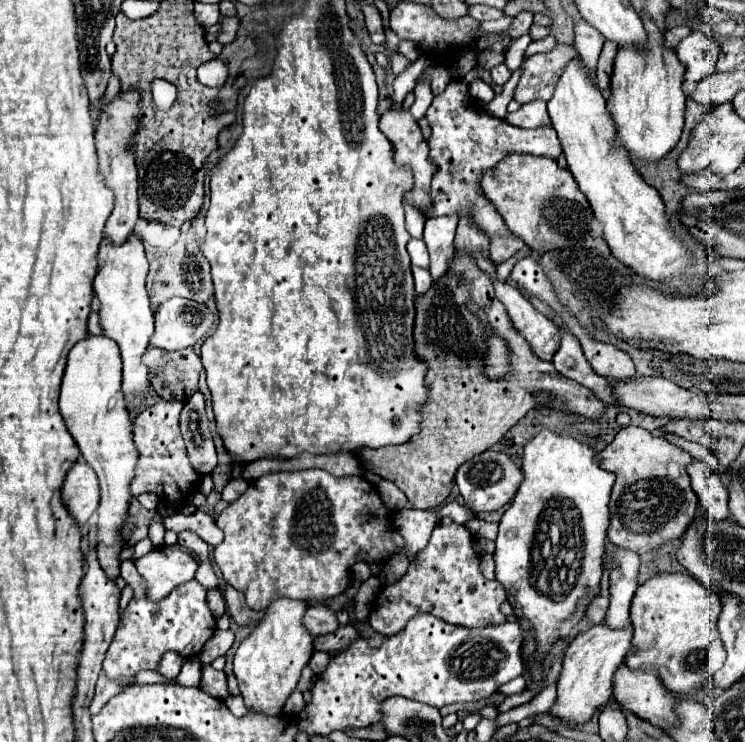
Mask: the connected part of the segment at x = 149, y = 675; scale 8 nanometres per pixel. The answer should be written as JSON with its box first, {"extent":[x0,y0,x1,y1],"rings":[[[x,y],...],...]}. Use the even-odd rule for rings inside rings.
{"extent":[134,671,176,683],"rings":[[[140,671],[138,677],[134,677],[134,683],[176,683],[176,679],[168,679],[158,671]]]}

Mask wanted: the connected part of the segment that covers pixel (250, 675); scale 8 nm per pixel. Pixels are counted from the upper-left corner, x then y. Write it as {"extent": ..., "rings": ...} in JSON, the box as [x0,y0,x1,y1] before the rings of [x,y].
{"extent":[234,599,314,715],"rings":[[[274,599],[254,631],[240,643],[234,655],[234,675],[244,703],[252,711],[278,715],[290,693],[296,689],[300,673],[314,653],[314,637],[302,623],[306,609],[308,603],[300,599]]]}

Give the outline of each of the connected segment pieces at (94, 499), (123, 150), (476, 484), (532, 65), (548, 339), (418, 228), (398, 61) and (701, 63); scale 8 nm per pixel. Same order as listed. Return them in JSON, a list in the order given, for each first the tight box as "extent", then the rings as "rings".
[{"extent":[62,463,100,525],"rings":[[[74,463],[62,485],[62,503],[76,521],[76,525],[86,525],[88,517],[96,511],[100,501],[96,473],[82,463]]]},{"extent":[96,91,140,245],"rings":[[[128,91],[124,95],[118,95],[112,103],[104,105],[102,115],[98,119],[96,127],[96,149],[98,149],[98,165],[100,173],[104,177],[106,187],[114,191],[114,209],[108,217],[108,223],[104,227],[104,237],[108,237],[114,245],[122,245],[128,235],[134,231],[136,221],[140,219],[138,213],[138,175],[136,175],[136,163],[134,163],[134,147],[132,147],[132,135],[138,127],[138,91]]]},{"extent":[456,449,522,513],"rings":[[[490,449],[476,455],[476,461],[468,461],[468,463],[460,465],[456,471],[456,485],[458,485],[466,505],[478,513],[494,511],[494,509],[500,509],[502,505],[506,505],[514,497],[520,483],[522,483],[522,471],[512,463],[512,459],[504,453],[490,451]]]},{"extent":[514,45,576,103],"rings":[[[556,45],[550,53],[540,53],[526,59],[514,99],[520,103],[530,103],[534,99],[548,101],[562,67],[574,57],[574,53],[576,51],[572,45]]]},{"extent":[474,251,560,361],"rings":[[[474,251],[474,254],[478,257],[480,269],[486,271],[488,275],[492,275],[494,285],[496,285],[496,295],[506,305],[514,327],[518,331],[522,331],[524,339],[530,343],[532,351],[540,359],[552,361],[554,353],[560,347],[560,331],[558,331],[558,327],[546,315],[542,315],[526,297],[520,297],[520,291],[516,291],[514,287],[510,287],[506,283],[496,281],[496,267],[486,263],[486,260],[481,255],[478,255],[476,251]]]},{"extent":[404,201,426,237],"rings":[[[404,201],[404,211],[406,211],[406,229],[412,237],[422,237],[422,231],[424,231],[424,221],[426,217],[422,217],[408,201]]]},{"extent":[391,52,412,76],"rings":[[[396,52],[392,56],[392,63],[391,63],[391,72],[397,76],[402,73],[406,68],[408,68],[412,62],[408,60],[405,56],[401,56],[400,53]]]},{"extent":[676,31,720,83],"rings":[[[692,31],[688,37],[684,37],[676,47],[676,55],[686,67],[684,79],[688,83],[698,83],[700,79],[714,73],[718,51],[720,43],[716,39],[706,37],[702,31]]]}]

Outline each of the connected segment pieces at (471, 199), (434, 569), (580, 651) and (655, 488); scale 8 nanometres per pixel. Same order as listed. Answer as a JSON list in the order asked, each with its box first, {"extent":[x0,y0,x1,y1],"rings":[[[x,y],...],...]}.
[{"extent":[424,79,562,239],"rings":[[[462,79],[448,83],[448,87],[434,97],[426,113],[426,119],[432,129],[432,135],[428,139],[428,147],[430,147],[428,157],[430,163],[436,165],[436,173],[432,177],[432,187],[430,187],[432,205],[424,211],[424,215],[466,217],[470,225],[486,233],[488,239],[508,237],[510,233],[502,215],[496,211],[496,207],[486,199],[486,195],[480,189],[482,175],[484,171],[494,169],[494,165],[510,153],[526,153],[526,155],[548,157],[552,161],[558,161],[558,157],[562,155],[562,147],[552,125],[524,129],[480,111],[478,103],[470,95],[470,83]]]},{"extent":[368,523,508,635],"rings":[[[458,523],[438,525],[430,543],[414,555],[404,577],[382,587],[368,617],[370,627],[382,635],[394,635],[418,613],[432,613],[458,627],[488,627],[506,623],[500,605],[508,599],[500,581],[488,581],[480,573],[480,555],[474,551],[474,535]]]},{"extent":[550,621,636,725],"rings":[[[604,621],[590,625],[584,633],[578,633],[564,655],[562,673],[558,679],[558,699],[550,713],[568,725],[574,725],[588,721],[598,707],[608,703],[612,699],[614,675],[618,667],[624,663],[626,655],[636,651],[632,645],[632,635],[632,625],[614,629]]]},{"extent":[598,427,698,555],"rings":[[[624,427],[616,439],[598,453],[598,461],[616,475],[608,527],[608,539],[616,547],[642,555],[686,533],[698,507],[698,497],[690,487],[690,475],[686,471],[696,459],[688,451],[662,437],[650,437],[642,427]]]}]

